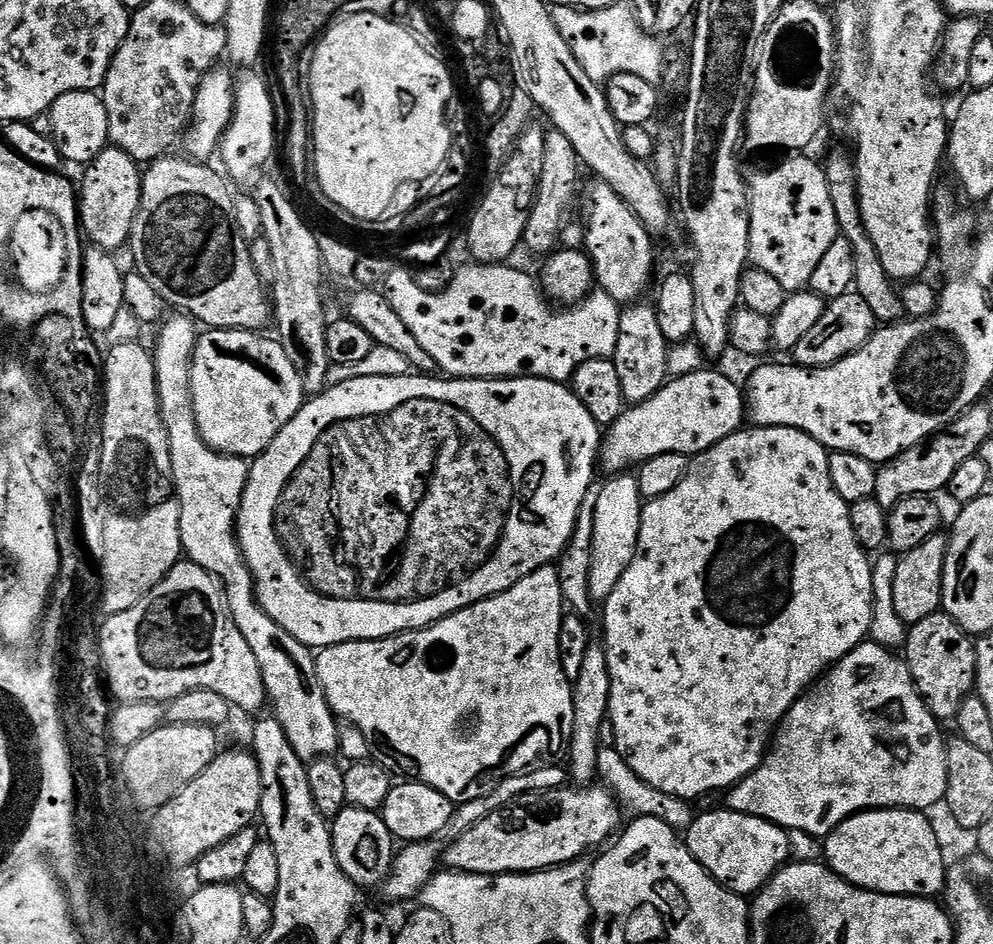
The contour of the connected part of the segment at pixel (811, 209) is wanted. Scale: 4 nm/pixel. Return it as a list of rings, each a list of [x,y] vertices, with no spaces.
[[[792,154],[789,160],[781,162],[777,168],[769,172],[756,172],[747,177],[750,203],[750,242],[748,258],[755,267],[766,270],[766,274],[774,274],[778,282],[790,294],[807,289],[812,282],[814,270],[818,270],[818,262],[822,262],[826,250],[840,236],[838,218],[834,214],[834,202],[830,202],[830,186],[819,163],[815,164],[808,154]]]

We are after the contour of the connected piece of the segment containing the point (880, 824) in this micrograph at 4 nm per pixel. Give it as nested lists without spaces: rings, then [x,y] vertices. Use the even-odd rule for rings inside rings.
[[[878,808],[858,812],[833,830],[823,841],[829,868],[855,888],[887,896],[936,898],[945,891],[946,867],[942,850],[923,811]]]

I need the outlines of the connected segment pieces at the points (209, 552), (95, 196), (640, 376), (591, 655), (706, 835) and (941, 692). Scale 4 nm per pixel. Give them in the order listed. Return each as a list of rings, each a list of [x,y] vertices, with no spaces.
[[[187,315],[173,316],[176,316],[173,320],[165,319],[159,329],[161,332],[154,347],[154,359],[160,417],[170,446],[172,483],[176,485],[176,496],[180,500],[183,555],[209,572],[226,593],[228,613],[232,615],[234,626],[238,626],[242,638],[246,638],[251,653],[258,660],[258,670],[262,670],[264,695],[270,708],[272,704],[271,715],[282,726],[286,742],[290,742],[294,754],[305,762],[335,757],[341,725],[318,682],[313,649],[298,642],[294,634],[286,634],[286,630],[282,630],[282,626],[278,626],[278,622],[262,610],[256,601],[254,581],[248,575],[248,564],[240,553],[236,515],[248,481],[249,461],[215,452],[202,438],[192,410],[190,390],[190,370],[198,328]]]
[[[111,146],[87,165],[84,185],[78,188],[78,223],[83,235],[105,252],[115,253],[132,239],[134,218],[140,209],[142,168],[130,154]]]
[[[637,302],[625,307],[620,314],[618,326],[618,346],[612,355],[618,378],[622,378],[622,394],[629,405],[642,403],[650,399],[661,387],[668,383],[668,349],[670,343],[662,334],[658,324],[658,314],[650,303]]]
[[[589,643],[586,658],[582,660],[582,670],[574,680],[572,697],[576,717],[574,726],[570,730],[570,748],[572,744],[570,776],[577,785],[588,786],[597,779],[596,763],[601,750],[599,727],[608,715],[608,703],[610,702],[610,674],[603,643]]]
[[[724,806],[717,812],[700,812],[686,831],[690,854],[707,870],[708,875],[714,877],[723,888],[729,888],[731,892],[745,898],[755,896],[789,863],[791,838],[789,829],[779,828],[761,816],[734,812]]]
[[[941,610],[930,614],[930,618],[922,618],[922,622],[911,625],[908,629],[908,641],[902,649],[902,659],[908,665],[908,673],[912,676],[912,681],[916,683],[916,689],[924,699],[924,704],[931,710],[937,721],[951,721],[962,706],[962,702],[967,696],[973,695],[976,686],[976,640],[954,622],[947,612]]]

